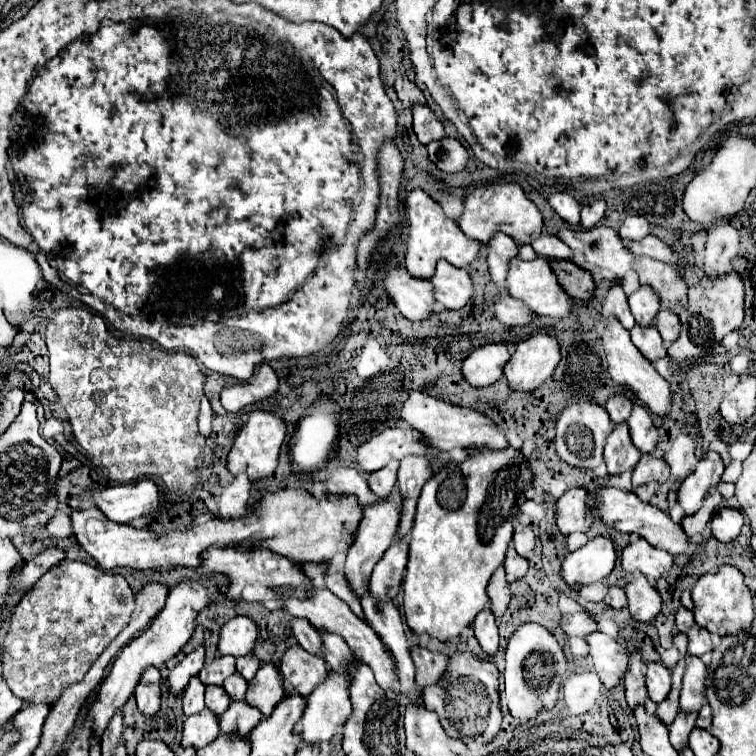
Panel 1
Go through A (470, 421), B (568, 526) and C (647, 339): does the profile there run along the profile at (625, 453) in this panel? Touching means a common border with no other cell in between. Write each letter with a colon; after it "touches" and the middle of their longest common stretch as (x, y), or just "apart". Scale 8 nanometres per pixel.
A: apart
B: apart
C: apart

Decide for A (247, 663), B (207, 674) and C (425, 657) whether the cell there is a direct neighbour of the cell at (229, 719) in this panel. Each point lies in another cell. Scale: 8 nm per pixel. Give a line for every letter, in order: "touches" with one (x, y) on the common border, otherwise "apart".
A: apart
B: apart
C: apart

